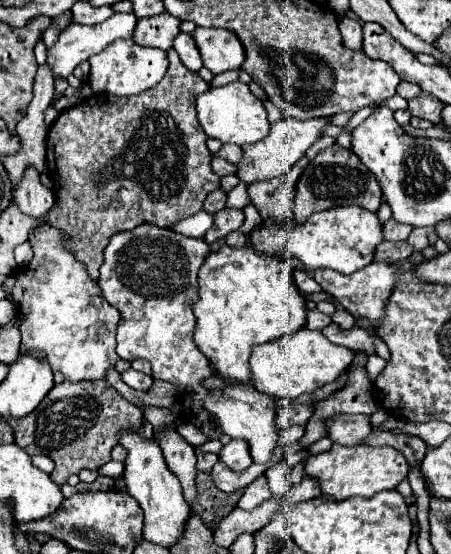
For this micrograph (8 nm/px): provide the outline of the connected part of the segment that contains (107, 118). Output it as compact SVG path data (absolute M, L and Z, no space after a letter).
M168 49L170 67L164 79L150 91L132 97L92 95L62 111L48 133L48 167L54 177L56 205L48 213L48 223L60 227L70 237L70 247L76 259L88 267L88 273L98 279L102 251L108 239L118 231L134 229L140 223L172 227L178 221L196 215L204 207L208 193L220 187L220 177L212 173L212 153L206 147L206 133L196 117L196 97L208 91L208 83L190 69L184 69L178 53Z

